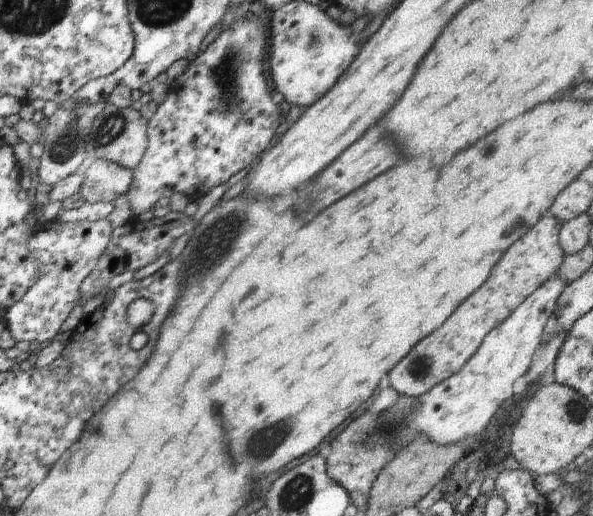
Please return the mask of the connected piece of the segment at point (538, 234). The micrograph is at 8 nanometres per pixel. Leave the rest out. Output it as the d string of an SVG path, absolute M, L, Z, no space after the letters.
M553 215L541 216L541 219L501 256L479 291L465 299L441 327L421 339L389 371L390 386L399 395L420 396L449 376L455 375L468 359L475 355L483 338L494 327L500 326L525 298L558 273L565 256L558 240L563 224L562 220Z

